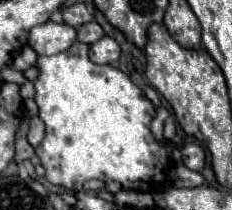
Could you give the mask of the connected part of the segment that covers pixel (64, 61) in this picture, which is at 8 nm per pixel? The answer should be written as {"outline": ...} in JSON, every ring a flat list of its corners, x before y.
{"outline":[[75,42,69,50,53,54,53,56,39,56,37,66,41,70,39,78,35,80,35,102,39,104,39,116,45,122,47,134,45,140,35,148,43,168,47,170,47,180,59,184,67,190,79,192,85,180,115,180,127,190,141,190,153,192,163,186,163,168,175,150,173,140,155,140,151,134,151,120,155,118,155,106,149,98,123,74,119,68,113,66,99,66,89,60,87,56,89,46,83,42]]}

